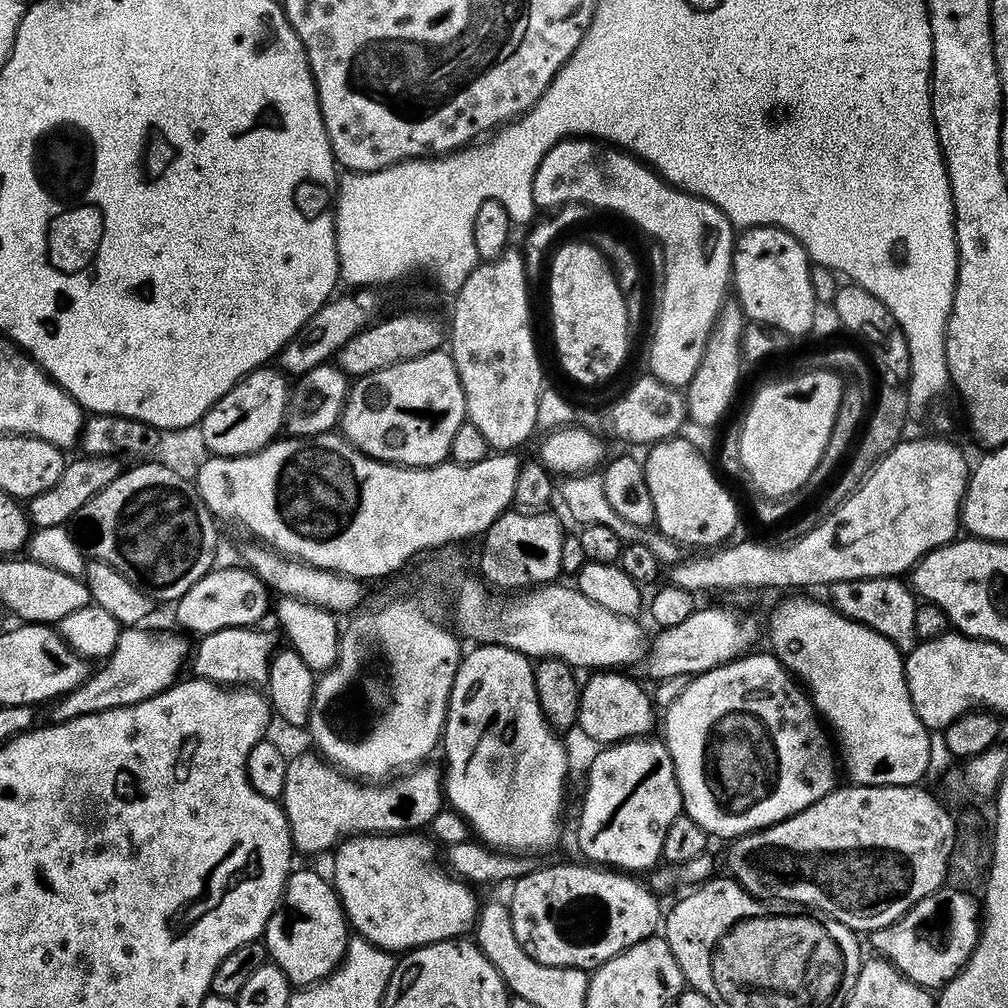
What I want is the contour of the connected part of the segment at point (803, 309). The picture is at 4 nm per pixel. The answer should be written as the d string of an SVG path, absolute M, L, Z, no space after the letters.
M745 228L735 237L731 278L734 296L736 292L735 299L745 317L765 329L804 336L815 326L818 305L814 286L810 286L811 273L808 251L786 230Z

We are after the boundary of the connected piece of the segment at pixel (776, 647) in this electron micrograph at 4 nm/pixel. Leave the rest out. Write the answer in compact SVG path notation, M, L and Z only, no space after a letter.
M804 594L789 596L792 597L782 601L773 610L772 621L768 624L768 636L772 639L771 651L793 677L802 681L803 687L810 693L817 713L838 745L843 771L844 768L848 771L847 779L853 784L870 786L919 785L923 781L920 779L924 772L929 771L930 732L910 702L902 653L889 640L882 638L882 634L846 618L831 603L807 600Z

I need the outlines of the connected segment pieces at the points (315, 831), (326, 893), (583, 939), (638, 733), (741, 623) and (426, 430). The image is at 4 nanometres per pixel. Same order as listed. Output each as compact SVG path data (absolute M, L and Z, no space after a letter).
M315 751L300 752L289 759L286 766L286 786L282 797L282 807L288 819L288 829L292 835L292 846L297 853L305 852L316 856L319 852L335 849L341 840L361 834L399 834L416 832L429 827L440 809L445 807L444 782L442 772L432 762L425 762L387 782L361 782L345 776L334 764L328 763Z
M299 868L289 872L284 896L262 939L268 947L271 963L286 973L288 981L293 986L307 986L317 984L336 971L348 949L350 925L329 877L319 876L312 868Z
M588 862L579 863L548 864L533 872L531 869L523 876L517 876L511 885L512 900L507 901L507 906L514 926L514 938L518 938L522 950L526 950L534 962L555 968L595 970L661 927L662 908L660 912L657 893L647 883L639 884L635 875L620 870L605 870Z
M600 670L587 681L583 681L580 689L580 709L578 710L578 728L584 731L592 740L597 740L597 745L607 746L609 744L619 744L621 740L634 740L644 738L649 735L652 727L658 724L658 708L652 705L650 697L644 693L644 688L636 680L631 680L620 670Z
M700 606L690 614L690 618L678 622L678 626L661 628L655 634L657 636L653 640L651 637L646 648L646 655L642 660L642 665L644 664L645 670L648 671L649 678L652 680L672 680L675 676L691 678L745 655L751 649L748 647L756 640L756 620L744 612L735 612L732 608L704 608L704 606Z
M441 350L359 377L348 389L338 428L344 439L370 458L406 468L433 468L435 464L443 464L451 457L450 442L454 442L458 426L466 423L467 414L466 398L454 358L451 351Z

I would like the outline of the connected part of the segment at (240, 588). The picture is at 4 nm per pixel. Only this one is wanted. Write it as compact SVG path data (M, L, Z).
M244 566L220 567L213 567L212 571L198 578L198 582L194 582L194 586L190 586L190 590L186 590L186 594L182 594L180 599L175 601L176 620L185 628L185 633L196 632L197 637L202 637L223 628L250 628L259 625L259 620L267 612L269 615L270 589L255 573Z

